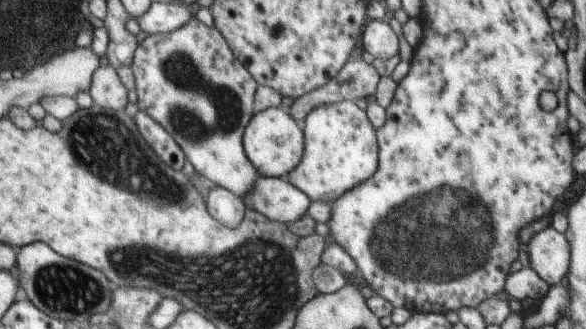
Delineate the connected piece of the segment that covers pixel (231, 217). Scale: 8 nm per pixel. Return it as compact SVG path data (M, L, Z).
M220 186L209 191L206 205L211 217L230 229L235 229L245 216L246 206L242 199Z

